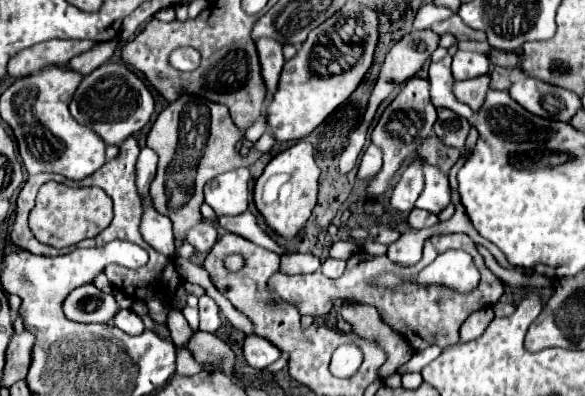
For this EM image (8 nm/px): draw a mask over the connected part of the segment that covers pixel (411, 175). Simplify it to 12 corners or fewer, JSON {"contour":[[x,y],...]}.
{"contour":[[416,156],[390,196],[390,208],[410,212],[424,188],[426,160]]}

